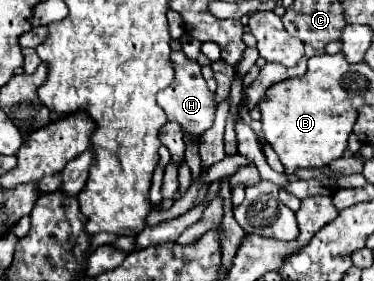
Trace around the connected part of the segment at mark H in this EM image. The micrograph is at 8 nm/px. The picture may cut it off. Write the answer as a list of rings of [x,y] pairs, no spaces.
[[[173,51],[171,61],[175,67],[175,79],[167,89],[157,93],[157,103],[165,111],[167,119],[177,121],[183,127],[183,131],[189,131],[199,137],[203,131],[207,131],[213,125],[215,107],[217,107],[215,93],[207,89],[207,83],[201,75],[201,67],[195,61],[189,61],[183,51]]]

